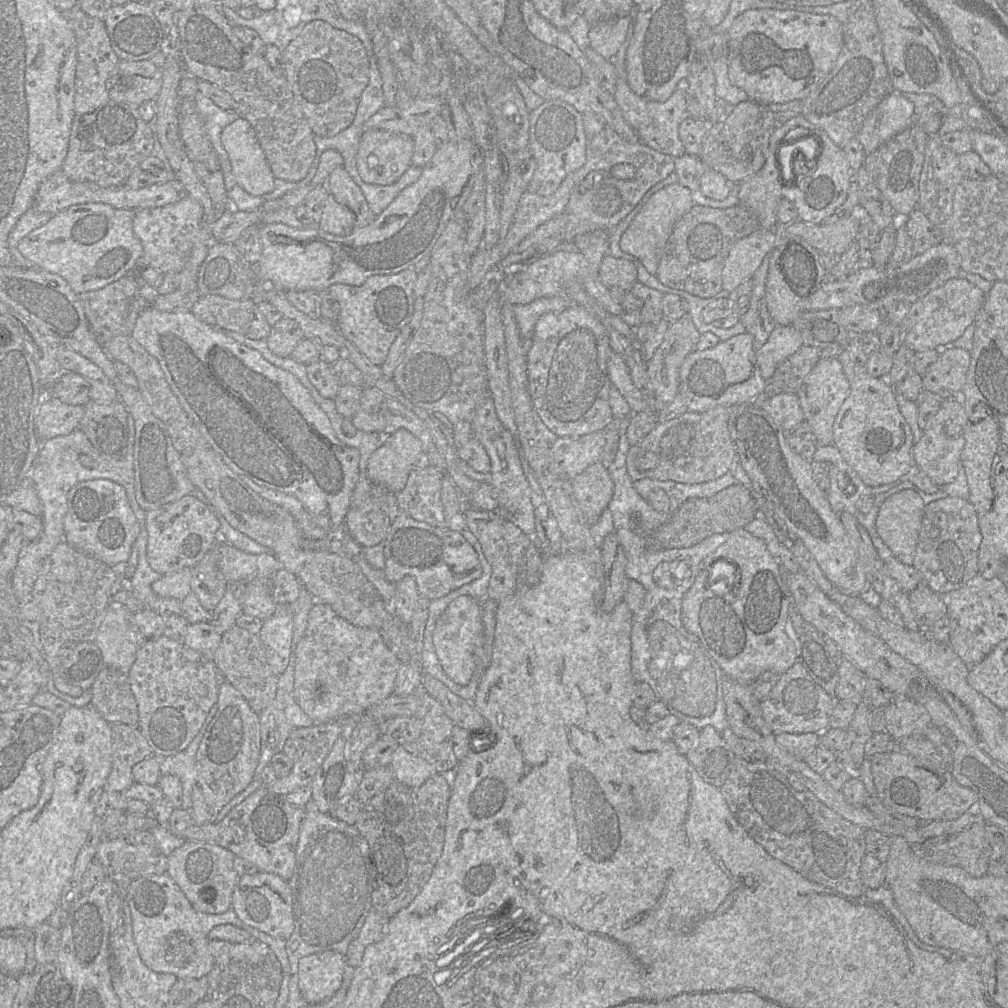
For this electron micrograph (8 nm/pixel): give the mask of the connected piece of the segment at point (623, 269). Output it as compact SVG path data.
M608 255L602 260L599 277L609 289L621 288L629 291L637 281L637 269L631 261Z

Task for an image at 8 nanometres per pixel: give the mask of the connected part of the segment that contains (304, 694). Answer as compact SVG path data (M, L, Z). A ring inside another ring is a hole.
M315 602L296 649L294 700L314 724L360 717L368 708L393 694L400 665L378 631L355 626L339 617L327 604Z

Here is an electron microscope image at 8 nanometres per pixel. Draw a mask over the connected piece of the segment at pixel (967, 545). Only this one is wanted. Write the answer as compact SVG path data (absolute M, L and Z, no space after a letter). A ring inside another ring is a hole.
M946 497L925 506L912 566L921 574L923 583L933 592L944 596L959 589L978 574L978 552L981 532L973 505L965 499Z

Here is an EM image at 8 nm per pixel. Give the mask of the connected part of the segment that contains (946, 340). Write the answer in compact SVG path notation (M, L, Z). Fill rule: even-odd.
M949 279L911 305L902 325L902 344L914 352L952 344L968 326L975 323L986 295L967 279Z

